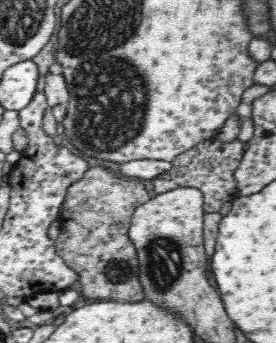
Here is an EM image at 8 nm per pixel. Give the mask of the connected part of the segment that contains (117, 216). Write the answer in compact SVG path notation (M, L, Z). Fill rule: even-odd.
M103 167L89 168L79 181L69 186L60 208L62 230L53 245L55 254L79 276L77 282L88 302L145 300L135 246L127 233L135 209L149 200L145 180L126 178Z

